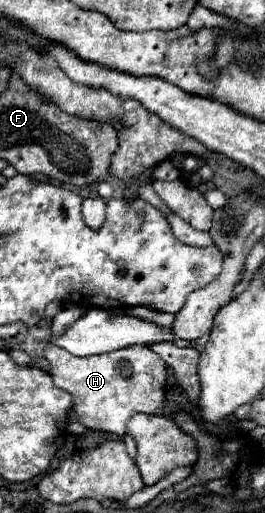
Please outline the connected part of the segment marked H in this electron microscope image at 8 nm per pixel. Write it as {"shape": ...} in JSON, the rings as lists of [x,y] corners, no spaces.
{"shape":[[[60,346],[44,348],[44,358],[50,362],[50,376],[54,384],[72,394],[72,408],[78,420],[92,428],[124,436],[126,422],[134,414],[156,414],[164,406],[166,364],[164,360],[142,346],[130,346],[100,356],[78,358]]]}

